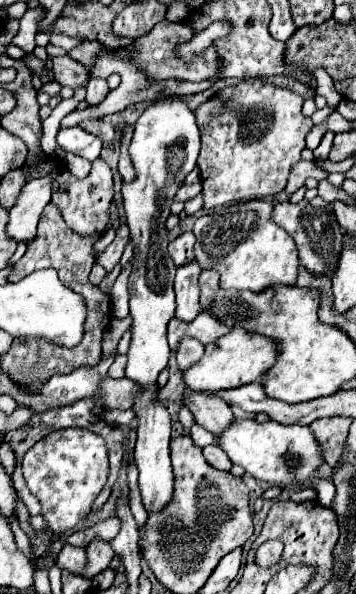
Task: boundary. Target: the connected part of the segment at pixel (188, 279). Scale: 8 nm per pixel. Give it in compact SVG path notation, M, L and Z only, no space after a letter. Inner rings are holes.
M192 260L192 264L184 264L176 272L174 290L176 290L176 304L178 304L178 312L176 312L178 320L190 322L202 312L202 308L198 304L198 298L200 298L198 276L200 276L200 272L202 272L202 268L196 260Z

